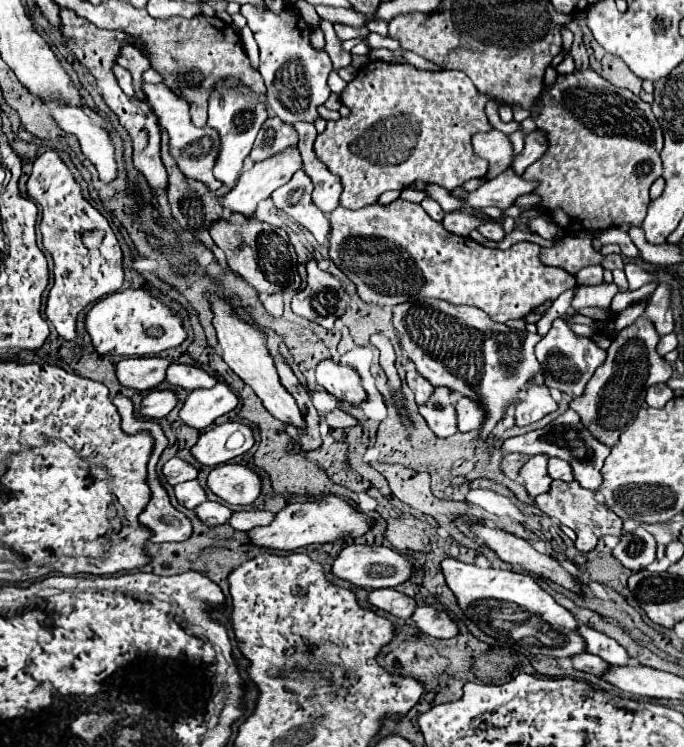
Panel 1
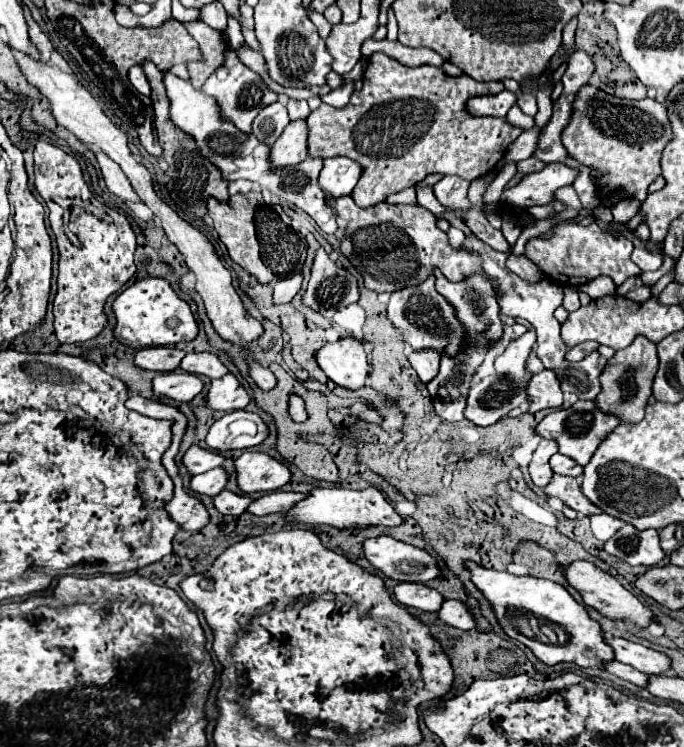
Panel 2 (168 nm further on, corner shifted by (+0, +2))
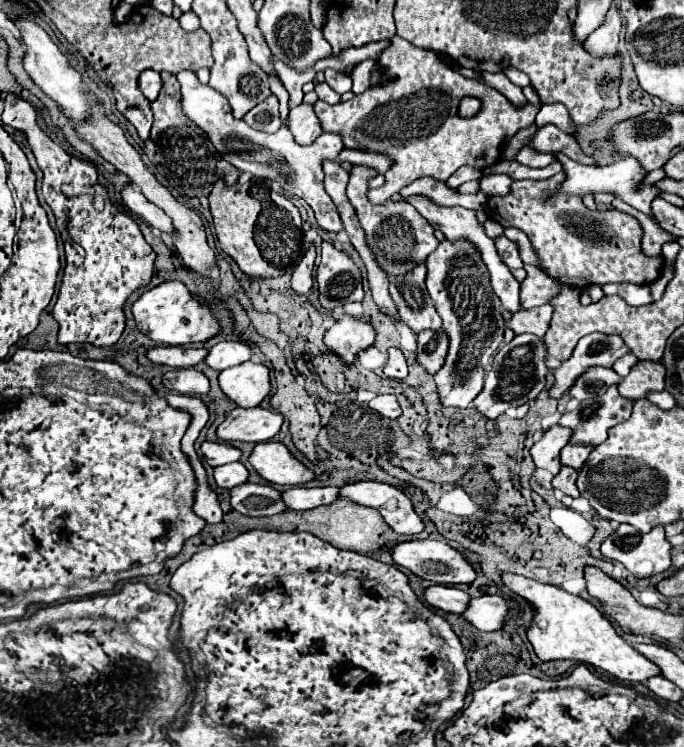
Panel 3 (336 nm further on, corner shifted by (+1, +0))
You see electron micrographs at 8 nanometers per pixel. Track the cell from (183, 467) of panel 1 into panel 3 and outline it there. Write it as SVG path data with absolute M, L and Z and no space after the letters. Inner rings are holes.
M204 442L202 454L210 466L222 466L222 464L240 460L242 450L236 448L234 444L228 444L228 442Z

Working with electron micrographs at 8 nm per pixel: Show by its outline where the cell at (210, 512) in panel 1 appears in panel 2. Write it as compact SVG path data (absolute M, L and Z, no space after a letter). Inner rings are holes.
M223 490L213 498L213 506L217 508L217 512L231 514L231 516L241 516L245 512L247 504L251 504L249 496L239 496L229 490Z

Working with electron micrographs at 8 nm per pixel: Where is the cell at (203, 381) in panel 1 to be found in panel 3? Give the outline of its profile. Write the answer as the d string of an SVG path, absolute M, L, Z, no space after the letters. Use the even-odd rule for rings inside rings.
M230 340L230 342L218 342L216 346L210 348L208 358L204 360L210 368L222 372L230 366L242 364L246 360L250 360L254 356L254 350L248 342L240 342L240 340Z

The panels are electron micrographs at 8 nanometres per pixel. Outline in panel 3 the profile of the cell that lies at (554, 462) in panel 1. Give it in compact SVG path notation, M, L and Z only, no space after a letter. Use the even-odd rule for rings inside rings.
M566 444L562 448L562 464L564 466L572 466L576 470L582 468L582 464L586 462L586 458L590 456L594 446L588 446L588 444Z

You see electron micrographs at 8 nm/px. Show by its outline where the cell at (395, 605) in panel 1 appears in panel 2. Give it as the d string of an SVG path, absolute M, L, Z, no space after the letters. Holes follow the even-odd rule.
M401 582L393 588L393 596L399 604L409 606L409 608L417 608L423 612L437 612L437 608L443 602L443 596L433 590L427 588L423 584L411 584L411 582Z

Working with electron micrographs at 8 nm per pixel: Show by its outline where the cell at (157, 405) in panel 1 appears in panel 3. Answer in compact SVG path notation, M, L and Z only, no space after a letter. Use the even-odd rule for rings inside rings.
M182 368L182 370L170 370L164 374L162 384L178 394L188 394L188 396L204 396L210 390L208 378L198 372L196 368Z

